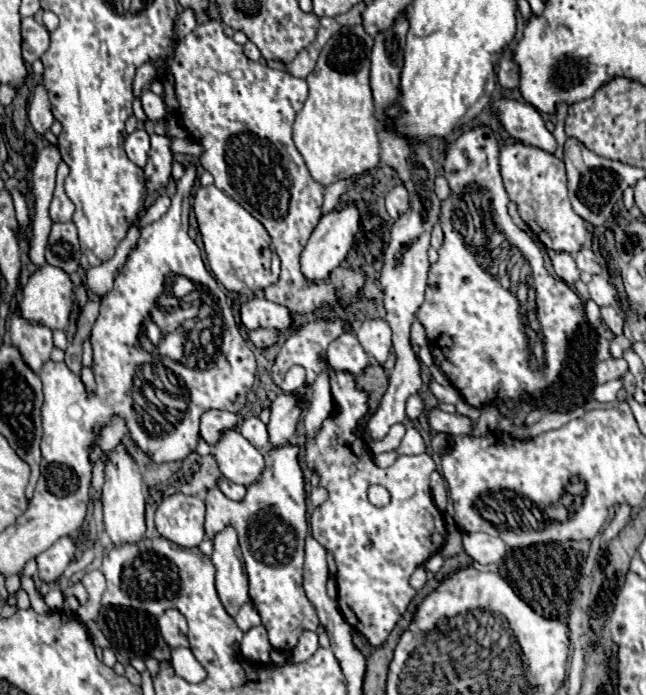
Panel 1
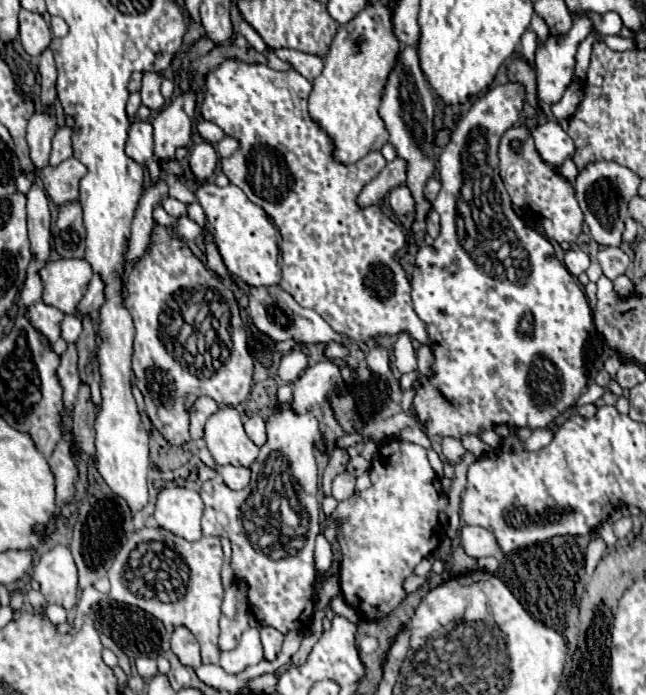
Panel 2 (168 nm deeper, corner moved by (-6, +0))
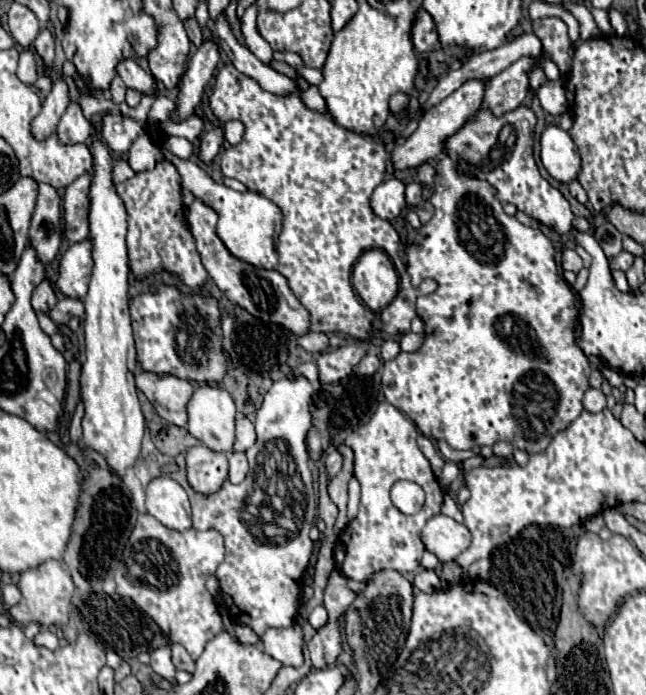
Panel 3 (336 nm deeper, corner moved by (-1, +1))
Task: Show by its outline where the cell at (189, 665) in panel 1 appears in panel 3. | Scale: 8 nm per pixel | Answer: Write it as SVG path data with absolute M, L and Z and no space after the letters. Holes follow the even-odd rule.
M235 625L235 635L237 635L237 639L239 639L241 643L253 645L253 643L259 641L257 633L255 633L251 627L247 627L247 625Z

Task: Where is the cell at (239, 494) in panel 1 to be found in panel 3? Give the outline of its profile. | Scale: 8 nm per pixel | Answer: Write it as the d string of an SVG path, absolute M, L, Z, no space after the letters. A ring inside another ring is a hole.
M245 453L229 455L229 481L231 483L241 483L247 473L249 473L249 465L247 465Z

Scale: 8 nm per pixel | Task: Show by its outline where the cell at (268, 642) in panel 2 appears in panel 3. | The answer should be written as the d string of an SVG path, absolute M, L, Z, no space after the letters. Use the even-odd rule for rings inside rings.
M299 623L287 629L269 629L261 641L265 643L267 655L281 661L283 665L303 665L303 629Z

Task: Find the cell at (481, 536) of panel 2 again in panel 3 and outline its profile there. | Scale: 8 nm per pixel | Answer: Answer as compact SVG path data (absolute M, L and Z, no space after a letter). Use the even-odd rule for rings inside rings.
M439 513L423 527L421 543L441 563L447 563L453 561L465 547L469 547L469 529L455 519Z

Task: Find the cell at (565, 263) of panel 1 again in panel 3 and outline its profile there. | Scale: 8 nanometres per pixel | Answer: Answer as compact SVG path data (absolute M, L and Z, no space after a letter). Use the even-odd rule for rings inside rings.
M565 249L565 251L563 251L561 267L563 267L565 271L573 271L573 273L577 273L577 271L583 267L583 261L581 261L581 257L575 253L575 249Z

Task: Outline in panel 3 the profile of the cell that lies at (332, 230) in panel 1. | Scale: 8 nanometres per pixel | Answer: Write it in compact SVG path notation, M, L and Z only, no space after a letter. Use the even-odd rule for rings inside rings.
M467 79L455 93L451 93L447 99L443 99L439 105L431 107L429 111L425 111L425 115L421 117L415 133L393 151L393 165L395 169L411 169L411 167L419 167L421 163L435 159L441 155L443 151L443 141L453 135L483 103L483 95L485 95L485 79Z

